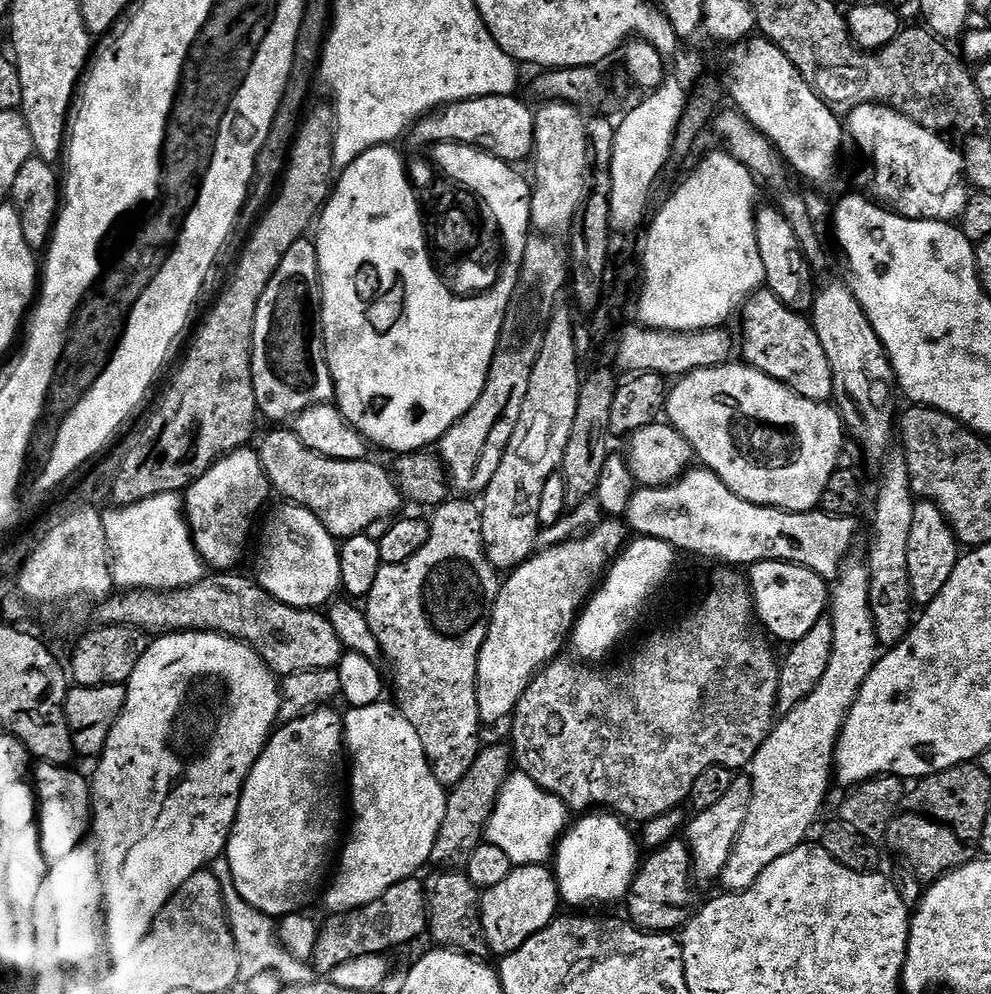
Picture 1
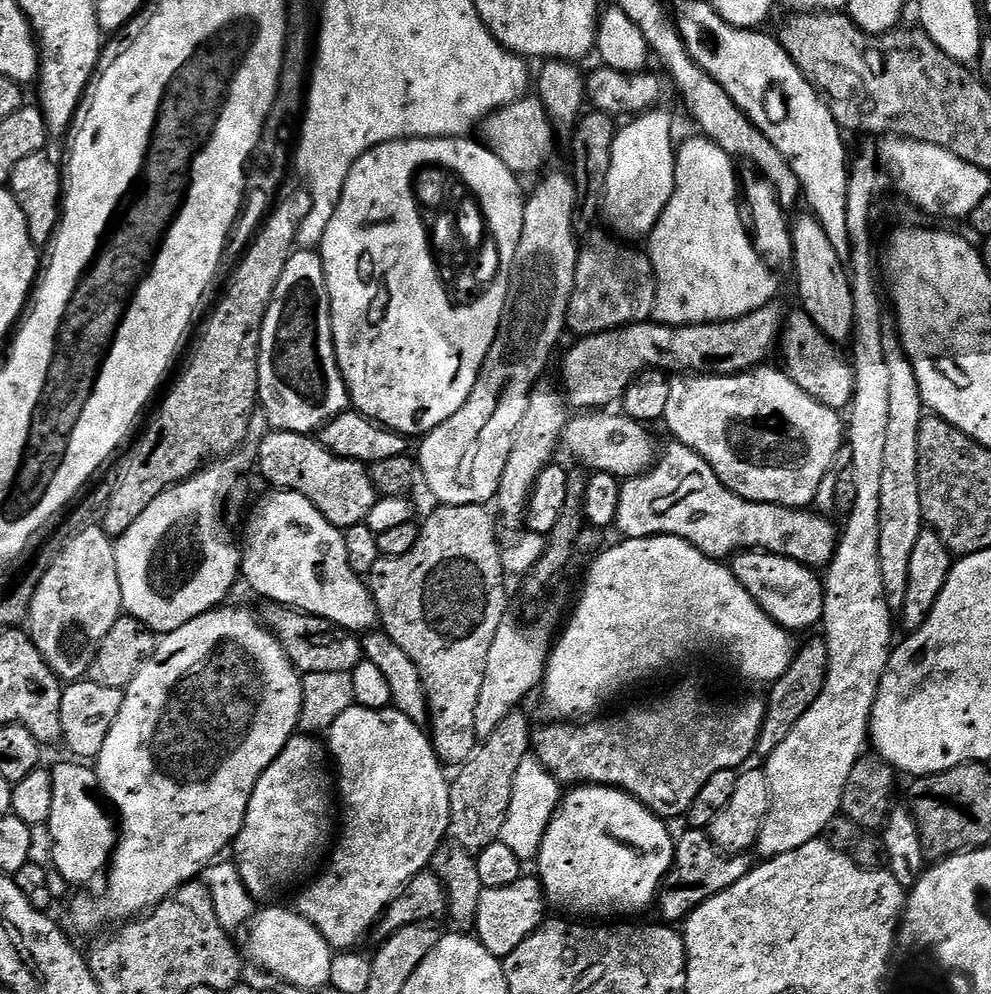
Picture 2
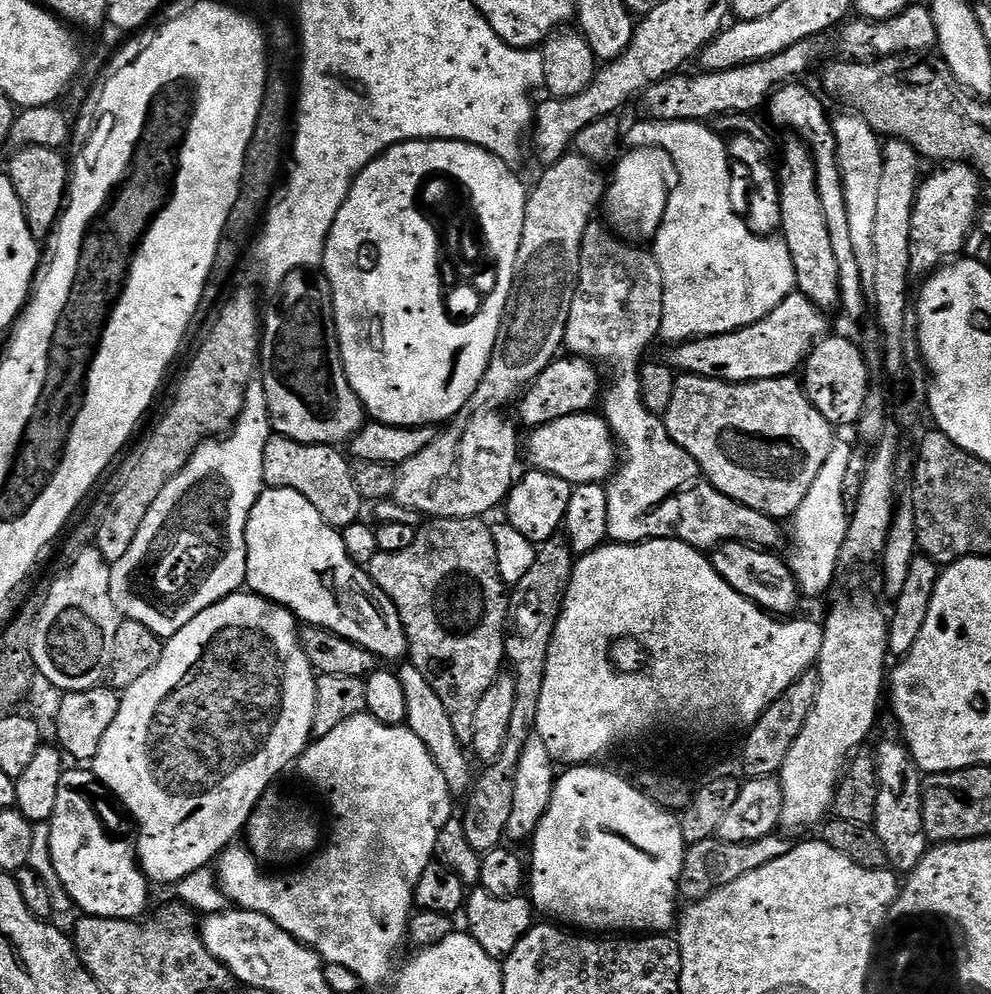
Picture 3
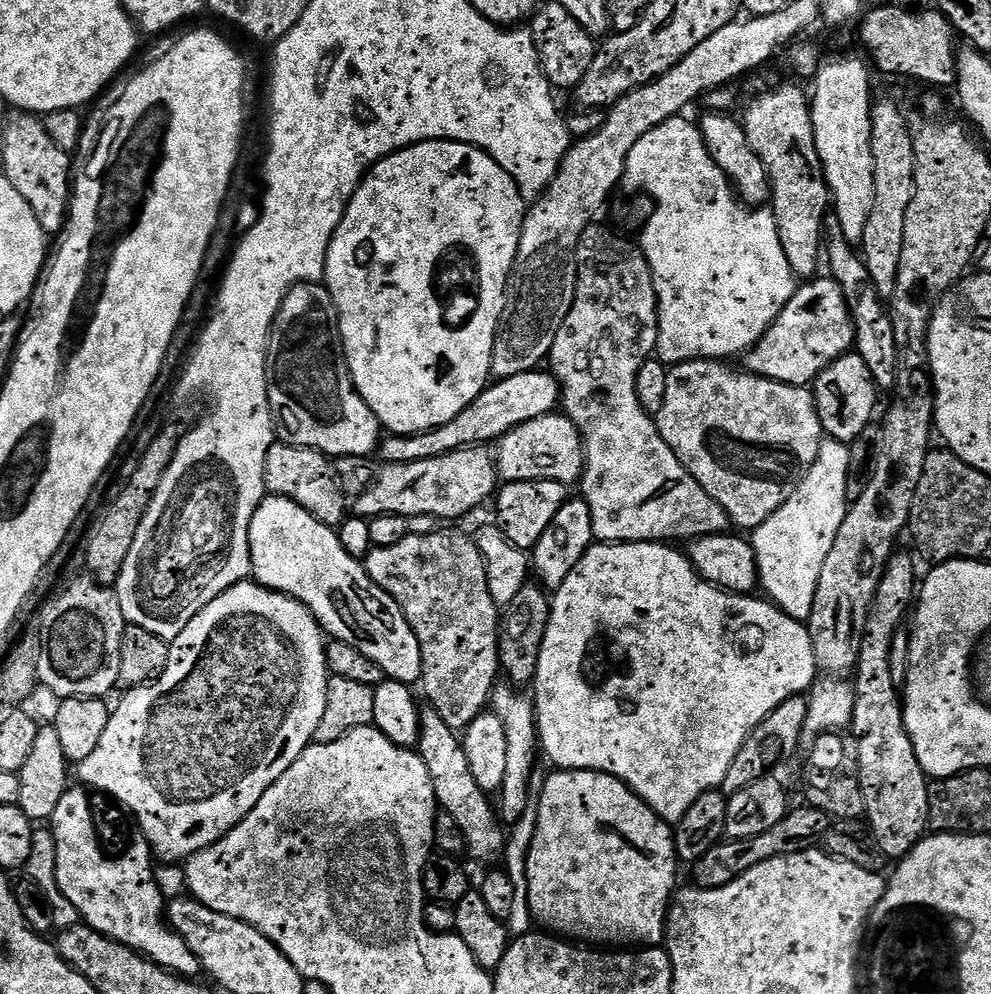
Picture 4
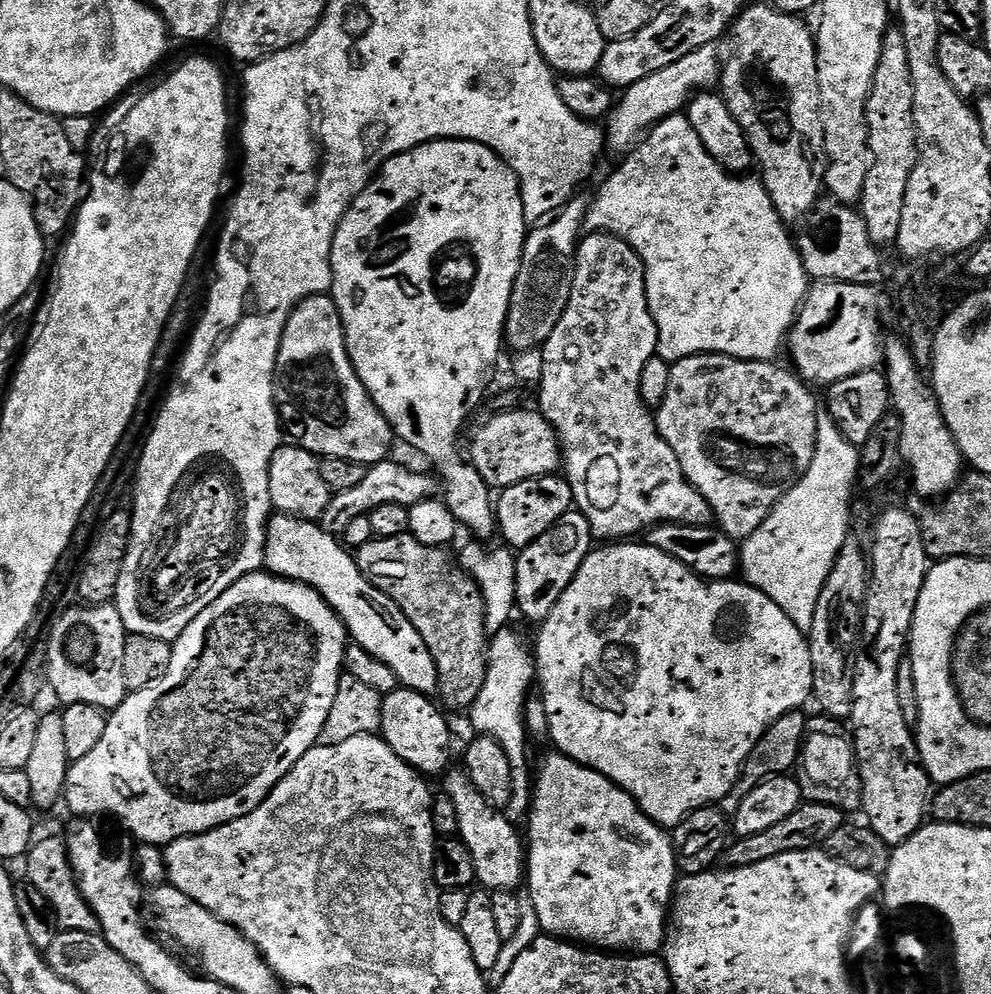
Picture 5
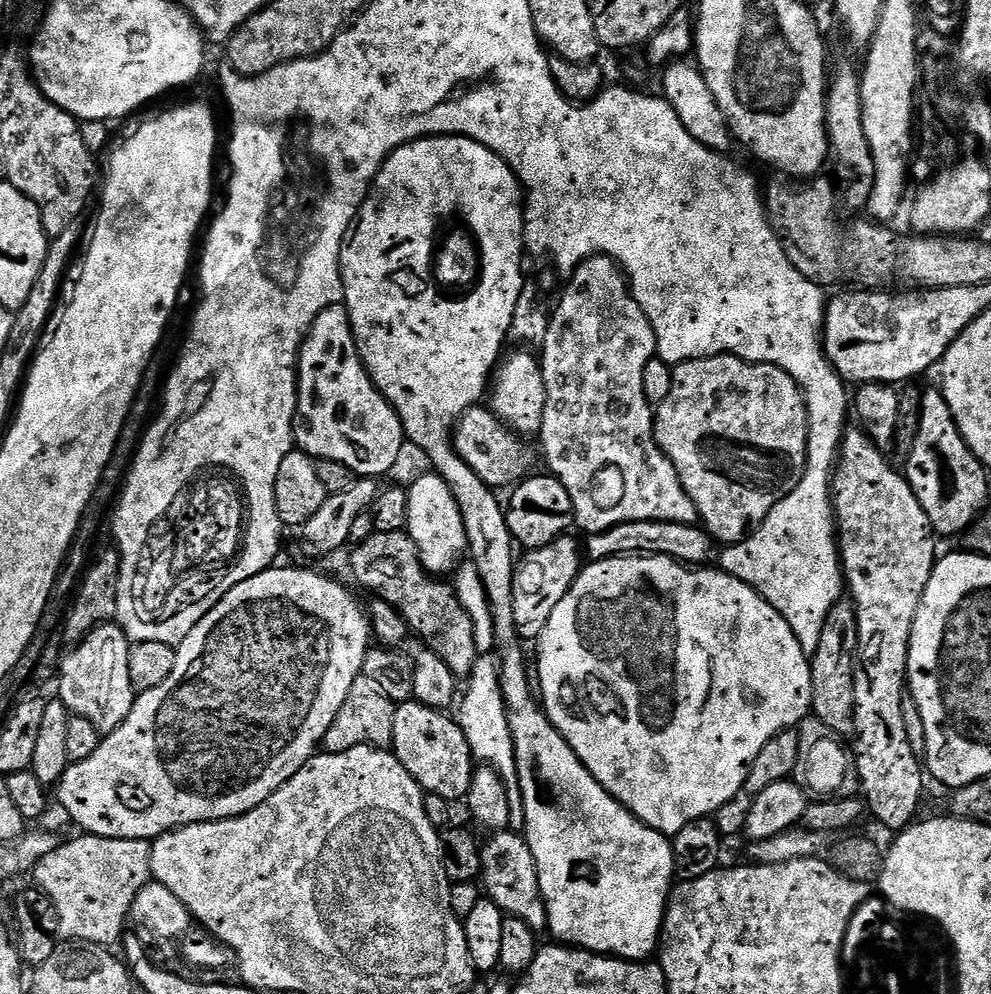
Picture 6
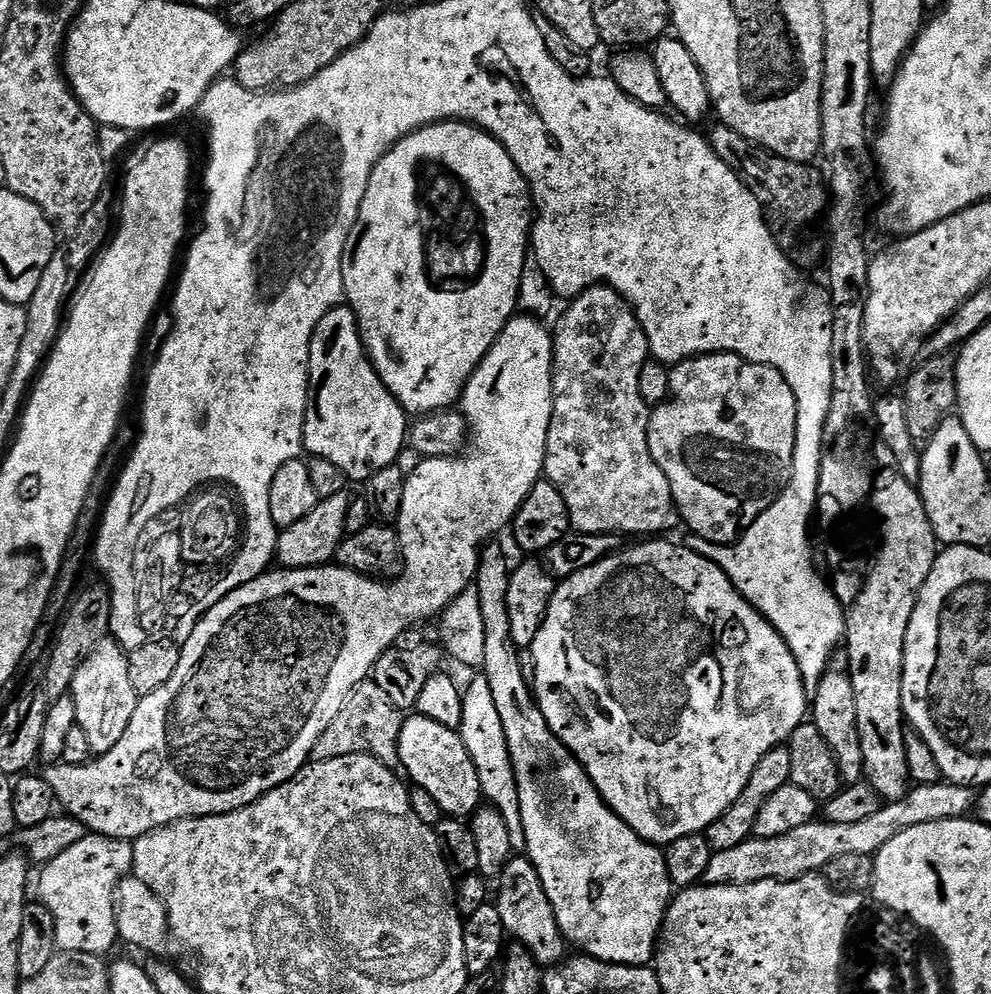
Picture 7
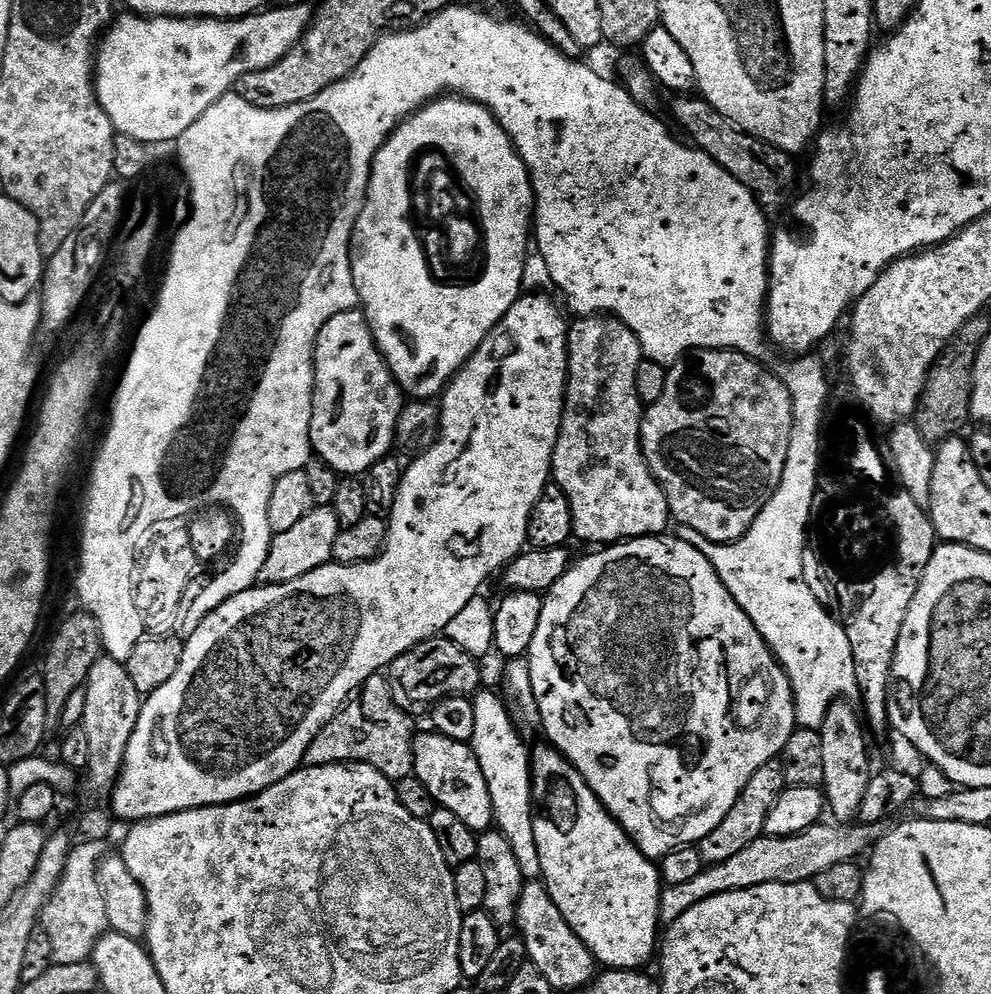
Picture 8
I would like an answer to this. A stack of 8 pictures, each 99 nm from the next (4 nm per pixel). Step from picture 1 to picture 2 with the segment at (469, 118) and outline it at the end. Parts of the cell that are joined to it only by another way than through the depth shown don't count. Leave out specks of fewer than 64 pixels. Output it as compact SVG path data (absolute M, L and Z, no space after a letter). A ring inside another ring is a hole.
M529 94L524 99L508 104L492 113L487 120L483 121L484 128L483 143L517 177L532 176L535 172L543 173L548 163L552 160L552 155L556 152L556 136L558 129L553 124L546 106L540 101L539 95Z

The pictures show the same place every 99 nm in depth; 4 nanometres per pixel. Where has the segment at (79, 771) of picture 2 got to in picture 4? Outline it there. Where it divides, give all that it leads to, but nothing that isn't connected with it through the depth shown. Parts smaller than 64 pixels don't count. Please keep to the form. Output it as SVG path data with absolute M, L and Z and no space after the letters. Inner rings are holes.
M84 786L68 787L50 821L50 831L56 839L56 885L76 907L83 923L94 931L135 949L140 955L147 956L178 976L199 977L202 972L200 960L166 919L166 897L156 880L156 868L152 864L152 842L149 833L145 829L143 832L139 826L135 811L121 800L111 799L103 792L89 790Z

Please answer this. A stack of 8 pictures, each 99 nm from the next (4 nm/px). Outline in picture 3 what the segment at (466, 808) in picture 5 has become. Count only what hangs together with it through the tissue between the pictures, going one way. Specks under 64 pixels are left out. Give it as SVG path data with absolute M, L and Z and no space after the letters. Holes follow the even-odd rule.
M410 662L401 663L398 675L402 682L402 694L406 694L407 728L418 734L418 738L422 738L422 746L430 750L430 758L434 758L438 770L442 770L442 778L446 778L446 786L452 791L453 797L463 797L474 783L474 771L468 765L469 753L465 745L461 744L458 734L454 734L454 726L450 723L450 714L446 714L446 706L442 706L442 698L434 694L434 686L426 682L426 674L422 674L418 666Z

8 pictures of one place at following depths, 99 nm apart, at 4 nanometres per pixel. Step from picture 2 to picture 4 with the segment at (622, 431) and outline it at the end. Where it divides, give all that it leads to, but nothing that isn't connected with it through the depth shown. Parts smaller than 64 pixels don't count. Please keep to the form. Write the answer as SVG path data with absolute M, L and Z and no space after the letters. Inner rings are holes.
M567 414L534 418L534 422L526 422L500 437L498 447L498 472L508 482L553 480L572 486L575 480L577 483L583 477L586 469L585 440Z

